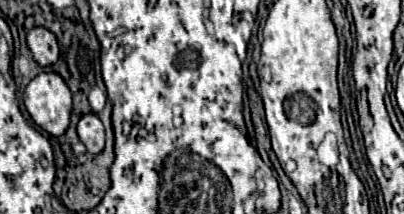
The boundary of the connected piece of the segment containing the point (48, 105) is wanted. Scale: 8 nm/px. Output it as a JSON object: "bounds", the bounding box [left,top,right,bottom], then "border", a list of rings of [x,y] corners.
{"bounds":[24,72,72,136],"border":[[[40,72],[24,90],[24,106],[42,130],[60,136],[70,124],[72,94],[60,74]]]}

